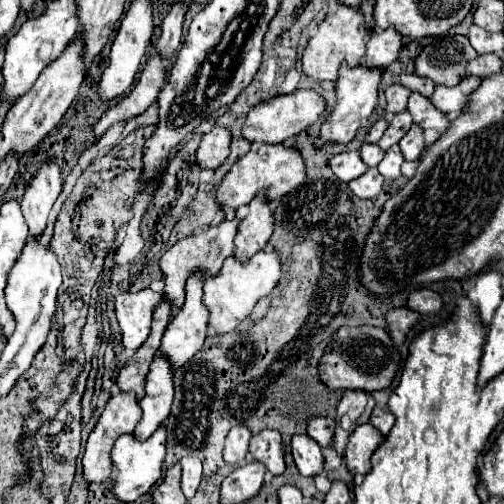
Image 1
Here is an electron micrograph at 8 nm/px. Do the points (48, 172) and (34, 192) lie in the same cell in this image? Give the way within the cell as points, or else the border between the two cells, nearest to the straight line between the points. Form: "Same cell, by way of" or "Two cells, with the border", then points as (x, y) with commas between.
Same cell, by way of (41, 179)

